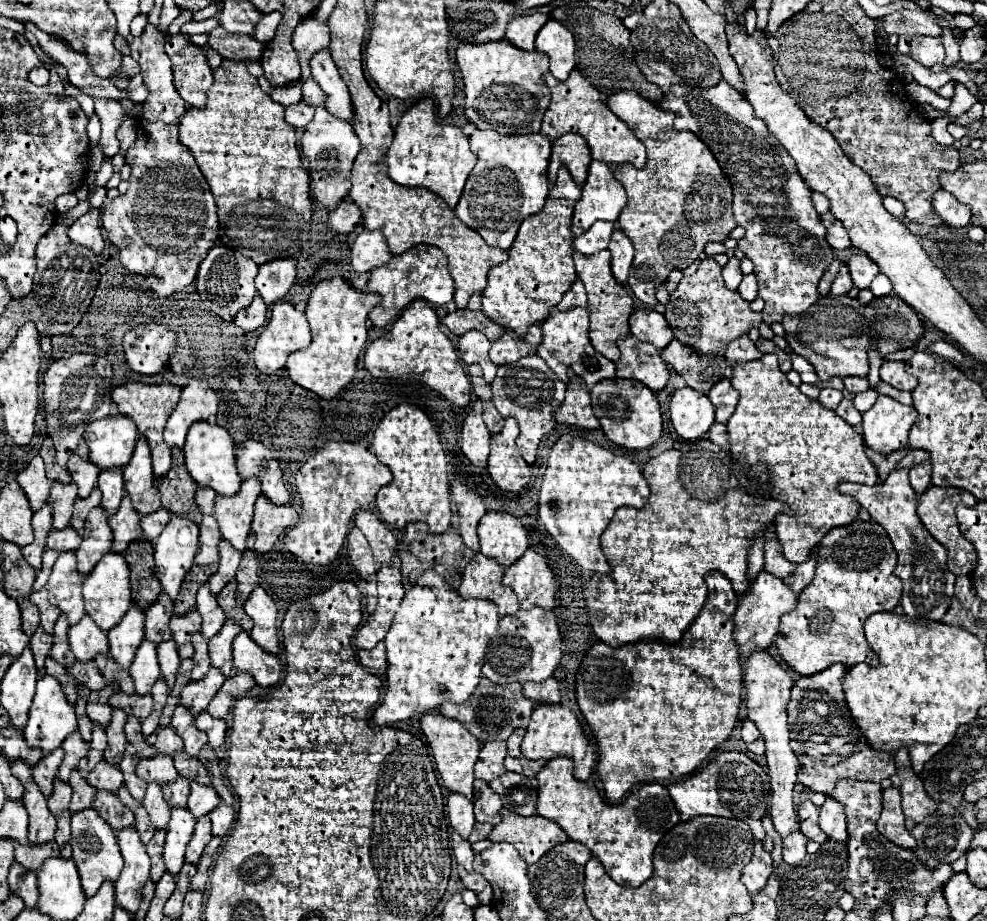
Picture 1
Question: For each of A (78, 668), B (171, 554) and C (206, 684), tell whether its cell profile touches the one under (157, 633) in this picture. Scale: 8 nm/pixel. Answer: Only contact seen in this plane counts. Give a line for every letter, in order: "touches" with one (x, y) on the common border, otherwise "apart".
A: apart
B: touches (168, 595)
C: apart

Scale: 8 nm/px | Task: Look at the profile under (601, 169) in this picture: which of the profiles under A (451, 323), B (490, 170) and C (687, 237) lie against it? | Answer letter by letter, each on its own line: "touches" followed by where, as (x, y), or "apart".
A: apart
B: apart
C: touches (625, 193)

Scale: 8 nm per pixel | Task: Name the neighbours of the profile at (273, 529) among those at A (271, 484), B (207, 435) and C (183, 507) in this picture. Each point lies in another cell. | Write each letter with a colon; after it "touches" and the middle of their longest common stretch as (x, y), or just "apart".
A: touches (273, 502)
B: apart
C: apart

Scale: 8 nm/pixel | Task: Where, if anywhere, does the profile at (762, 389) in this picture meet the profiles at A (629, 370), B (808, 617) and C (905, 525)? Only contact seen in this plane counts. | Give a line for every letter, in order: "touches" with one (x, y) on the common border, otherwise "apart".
A: apart
B: touches (831, 528)
C: touches (854, 482)

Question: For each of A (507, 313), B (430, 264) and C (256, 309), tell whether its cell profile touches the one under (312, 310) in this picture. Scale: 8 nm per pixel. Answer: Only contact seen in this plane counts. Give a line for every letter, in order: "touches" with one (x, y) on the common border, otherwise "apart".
A: apart
B: touches (376, 305)
C: apart

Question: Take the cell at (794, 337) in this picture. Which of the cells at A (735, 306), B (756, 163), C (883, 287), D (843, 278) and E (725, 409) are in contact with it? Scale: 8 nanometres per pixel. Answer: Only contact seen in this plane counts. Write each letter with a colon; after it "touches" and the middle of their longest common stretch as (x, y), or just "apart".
A: apart
B: touches (801, 312)
C: touches (884, 295)
D: touches (837, 295)
E: apart

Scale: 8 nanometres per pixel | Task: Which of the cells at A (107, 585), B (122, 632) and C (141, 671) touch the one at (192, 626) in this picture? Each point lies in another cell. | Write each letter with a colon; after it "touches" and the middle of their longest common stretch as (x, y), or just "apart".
A: apart
B: apart
C: apart

